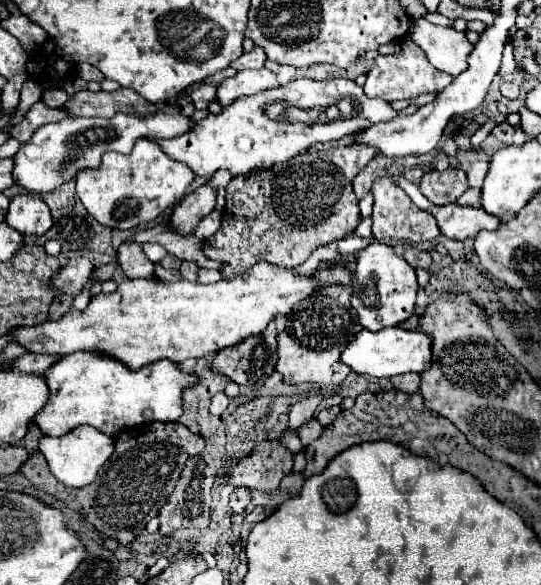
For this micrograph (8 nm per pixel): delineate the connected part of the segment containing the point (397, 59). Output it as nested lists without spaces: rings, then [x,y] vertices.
[[[405,38],[401,42],[399,54],[375,58],[375,66],[367,72],[367,82],[365,82],[363,90],[369,98],[381,98],[385,102],[393,102],[393,100],[403,100],[403,98],[415,98],[425,92],[441,92],[451,82],[453,82],[453,76],[431,66],[431,62],[425,58],[423,50],[411,38]]]

